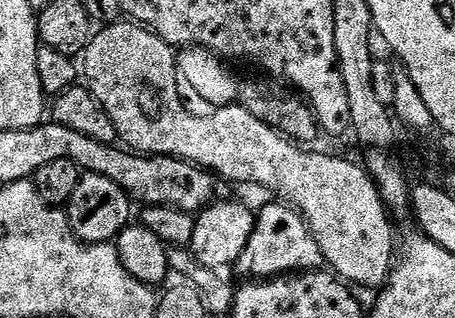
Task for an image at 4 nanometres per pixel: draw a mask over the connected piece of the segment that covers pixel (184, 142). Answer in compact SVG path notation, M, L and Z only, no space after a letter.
M138 23L123 24L100 28L92 36L81 54L81 77L87 80L84 81L86 88L91 90L101 107L105 107L109 119L113 119L113 127L117 127L119 132L119 141L128 150L139 155L182 157L196 167L202 167L220 178L223 176L227 181L240 181L243 185L260 185L268 189L271 195L298 209L321 247L324 262L344 282L352 286L386 285L397 257L397 237L395 241L395 229L391 226L392 214L388 213L375 180L362 164L354 165L343 157L330 157L327 153L310 153L307 150L310 148L300 147L238 103L216 108L208 117L194 117L179 109L181 78L176 50Z

